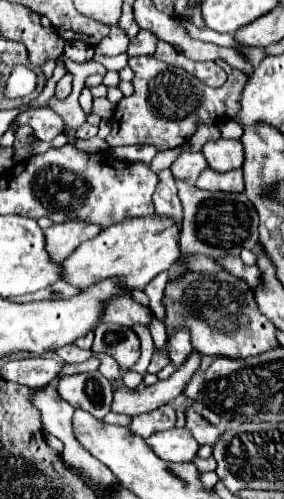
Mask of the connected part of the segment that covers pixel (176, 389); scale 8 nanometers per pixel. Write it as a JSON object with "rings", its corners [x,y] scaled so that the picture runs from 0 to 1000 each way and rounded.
{"rings":[[[673,703],[658,723],[630,731],[623,743],[581,764],[553,764],[546,772],[525,776],[496,772],[482,780],[447,780],[426,772],[419,780],[405,780],[391,820],[405,828],[440,828],[475,836],[489,828],[518,828],[553,816],[574,816],[595,804],[644,792],[644,776],[673,764],[673,752],[687,752],[701,731],[708,731],[708,711],[694,703]]]}

